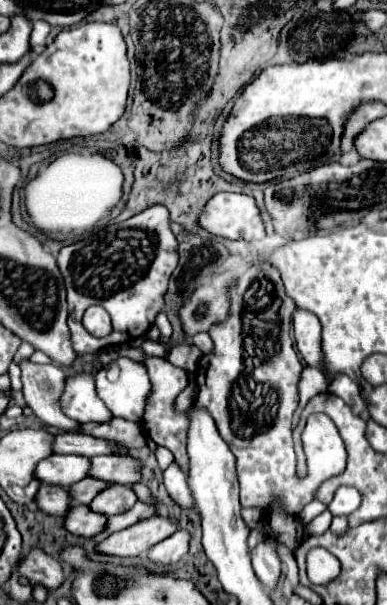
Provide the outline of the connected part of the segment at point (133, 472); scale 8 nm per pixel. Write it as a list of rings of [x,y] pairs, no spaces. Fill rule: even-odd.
[[[93,456],[89,458],[89,478],[97,478],[101,482],[131,486],[139,482],[139,462],[131,456],[113,458],[113,456]]]

